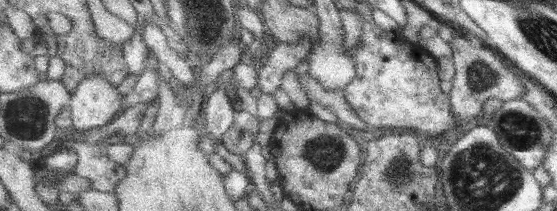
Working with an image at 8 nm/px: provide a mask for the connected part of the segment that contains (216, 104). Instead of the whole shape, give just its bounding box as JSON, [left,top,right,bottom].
[204,88,237,141]

